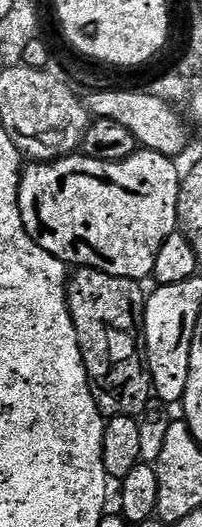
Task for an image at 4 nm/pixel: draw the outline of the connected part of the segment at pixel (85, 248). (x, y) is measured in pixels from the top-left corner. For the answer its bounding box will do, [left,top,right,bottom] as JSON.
[20,148,183,283]

